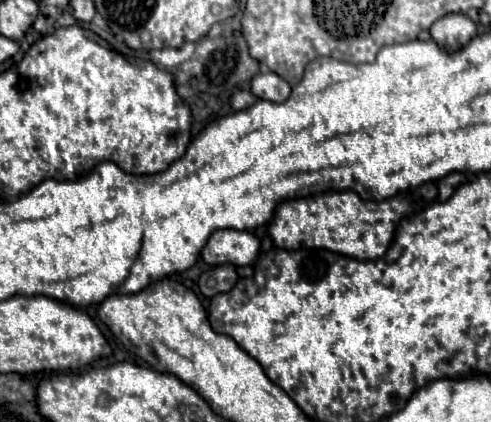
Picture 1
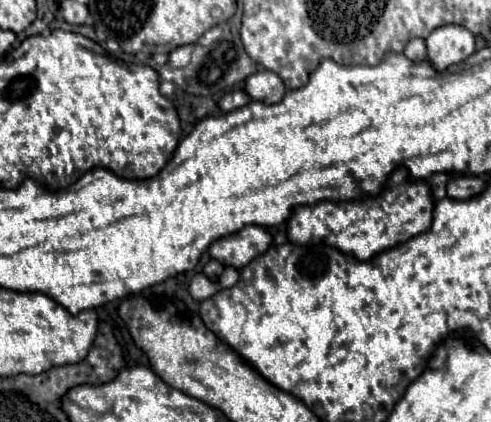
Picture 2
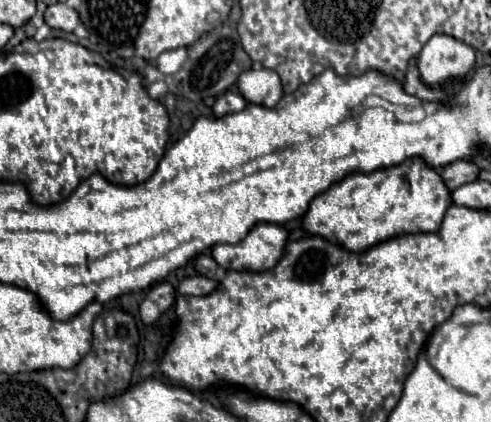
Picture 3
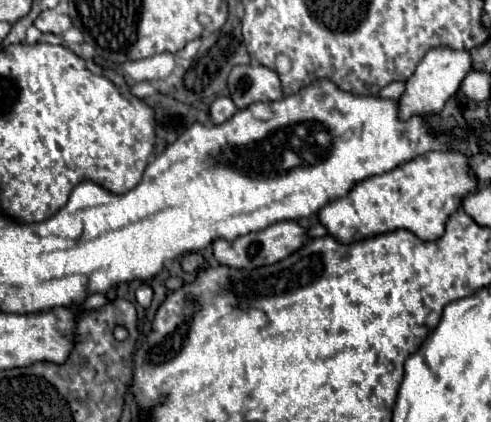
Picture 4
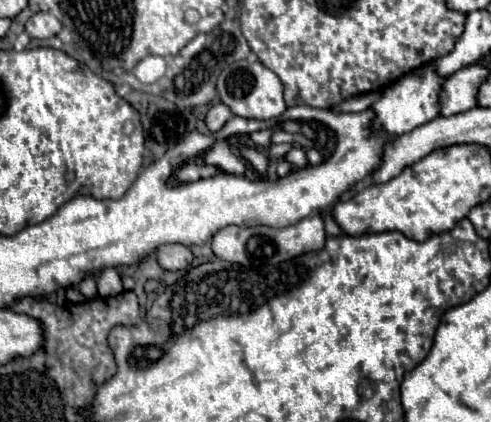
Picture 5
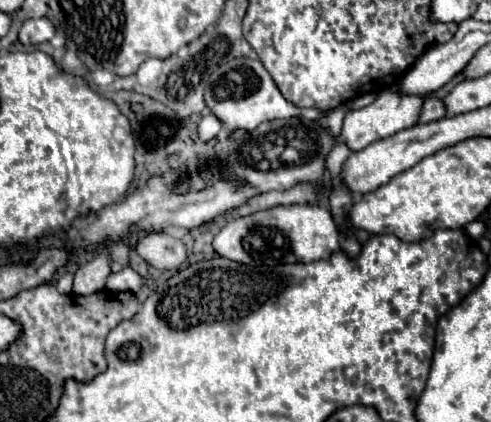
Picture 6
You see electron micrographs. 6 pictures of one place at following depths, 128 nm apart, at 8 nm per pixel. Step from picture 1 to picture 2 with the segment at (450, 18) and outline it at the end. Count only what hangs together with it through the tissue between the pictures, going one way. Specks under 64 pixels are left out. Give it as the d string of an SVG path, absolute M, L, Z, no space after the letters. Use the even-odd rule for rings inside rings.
M448 24L436 28L426 38L426 56L434 70L446 70L452 64L458 64L460 60L466 60L472 56L474 48L474 34L466 28Z

